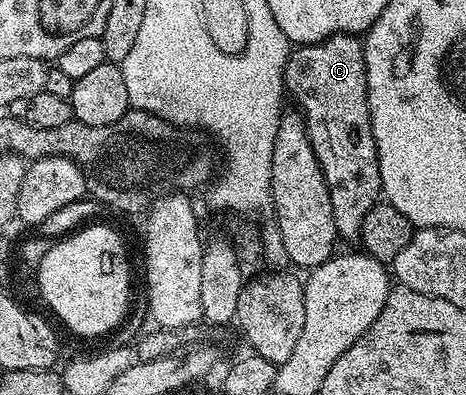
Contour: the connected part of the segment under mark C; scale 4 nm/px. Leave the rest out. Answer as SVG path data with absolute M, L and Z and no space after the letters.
M333 35L323 43L298 45L289 52L286 61L284 87L295 99L297 106L306 120L308 137L312 141L312 149L322 166L322 172L328 185L328 193L332 197L332 217L336 221L339 240L357 240L362 234L364 217L368 217L368 209L379 202L382 195L382 178L380 177L380 161L376 141L372 133L370 106L368 105L368 89L366 88L366 49L363 40L357 35Z

